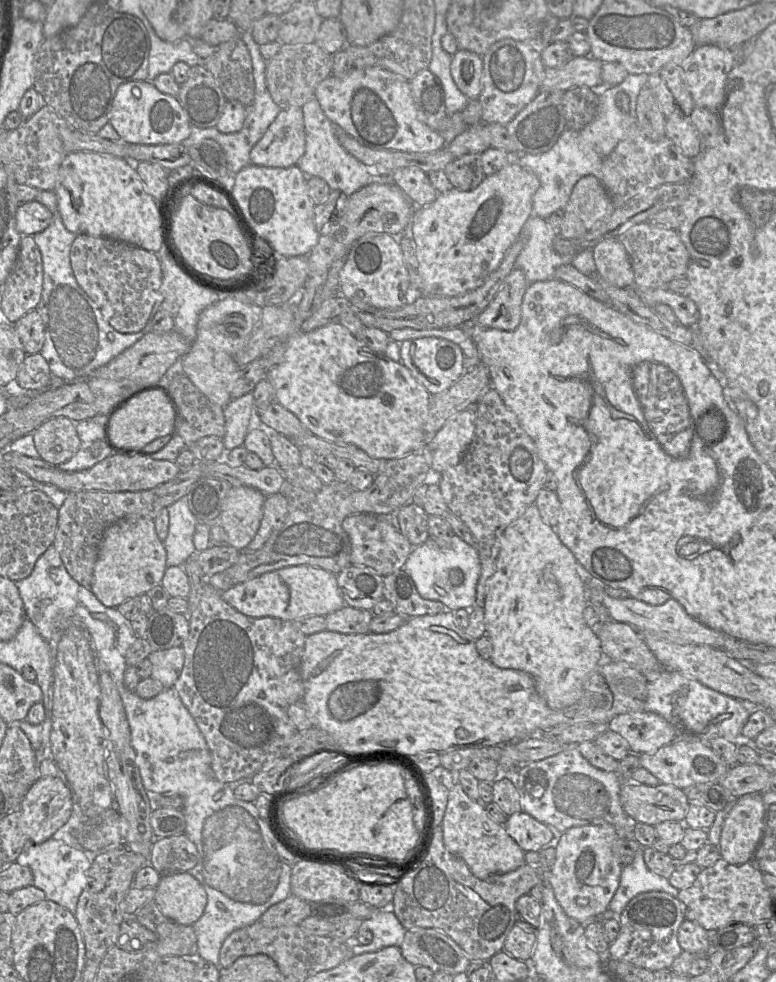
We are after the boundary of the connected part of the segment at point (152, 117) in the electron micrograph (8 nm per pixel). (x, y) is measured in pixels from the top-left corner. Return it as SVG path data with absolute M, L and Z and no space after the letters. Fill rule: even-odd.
M130 81L118 86L109 123L127 144L179 144L191 133L191 125L178 98L160 92L150 81Z

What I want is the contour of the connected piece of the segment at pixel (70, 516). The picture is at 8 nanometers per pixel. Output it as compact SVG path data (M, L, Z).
M194 462L186 471L149 490L134 492L80 491L68 493L58 509L58 525L53 546L59 553L70 576L80 585L91 588L94 567L105 530L127 516L154 520L159 512L184 497L190 487L205 476L206 463Z

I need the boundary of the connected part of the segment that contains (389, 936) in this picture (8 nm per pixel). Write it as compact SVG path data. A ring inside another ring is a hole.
M392 904L388 909L375 911L371 917L363 920L358 933L368 930L373 933L371 943L362 945L356 937L349 940L354 955L375 952L388 946L400 947L407 931L394 914Z

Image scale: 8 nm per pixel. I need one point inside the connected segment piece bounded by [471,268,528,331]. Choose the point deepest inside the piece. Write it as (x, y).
(503, 313)

